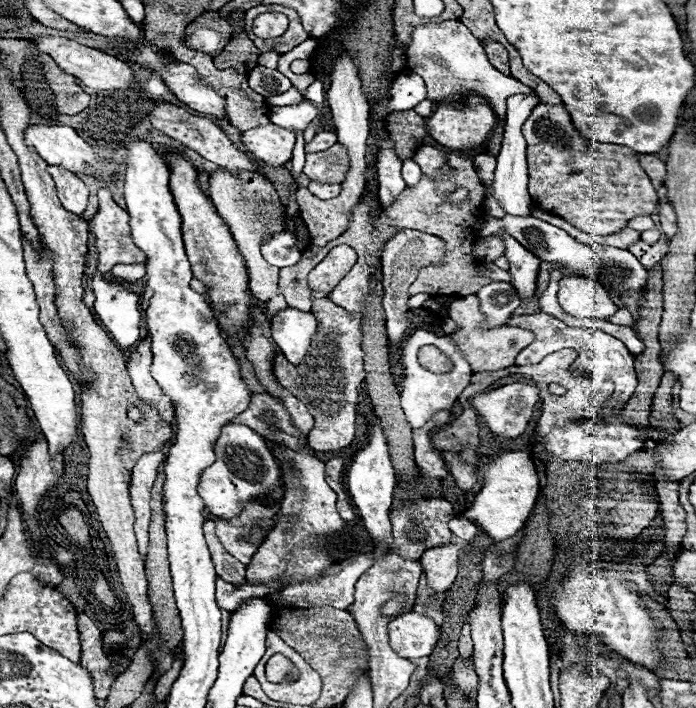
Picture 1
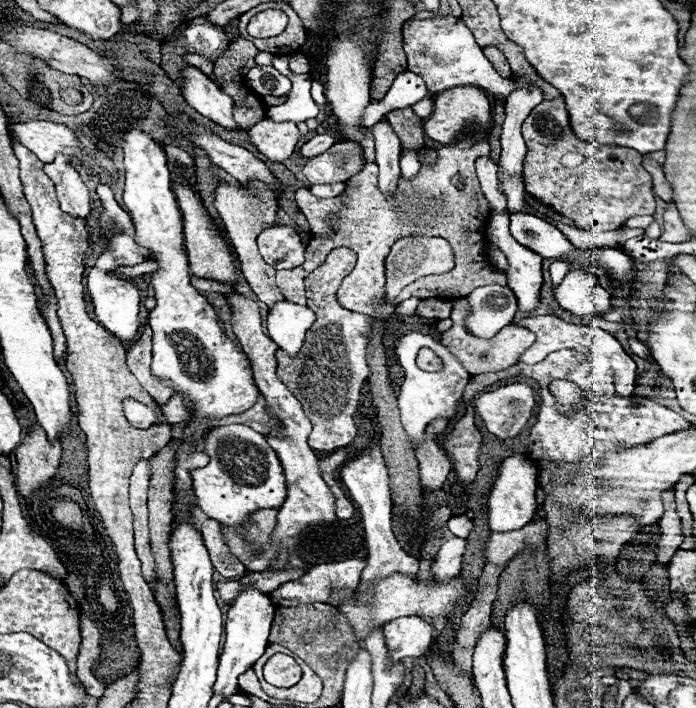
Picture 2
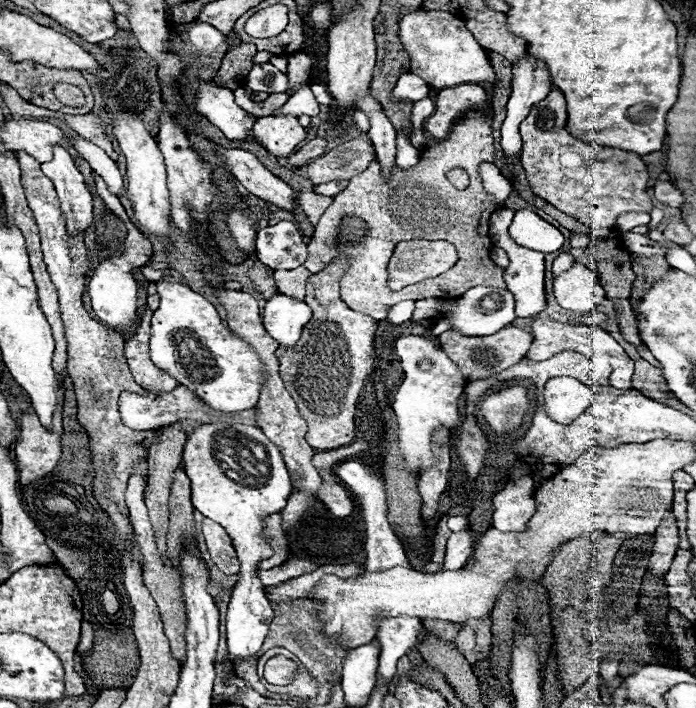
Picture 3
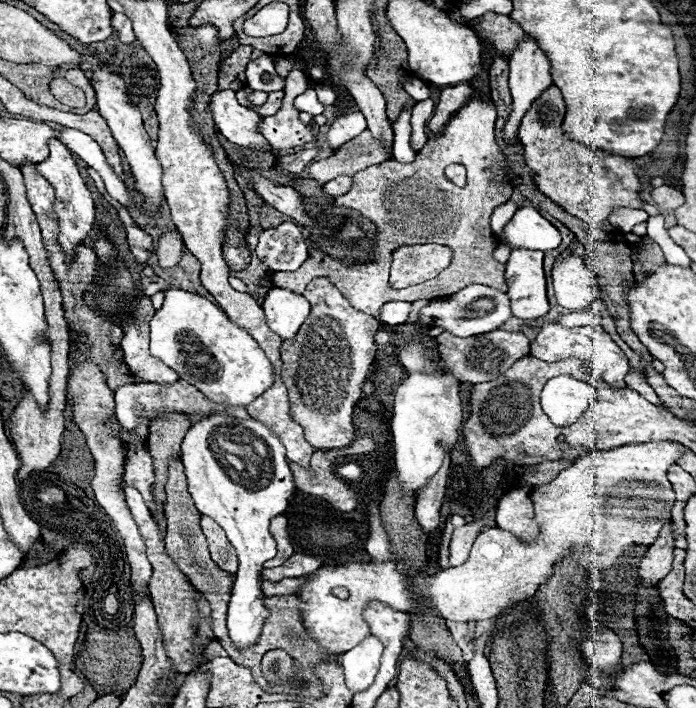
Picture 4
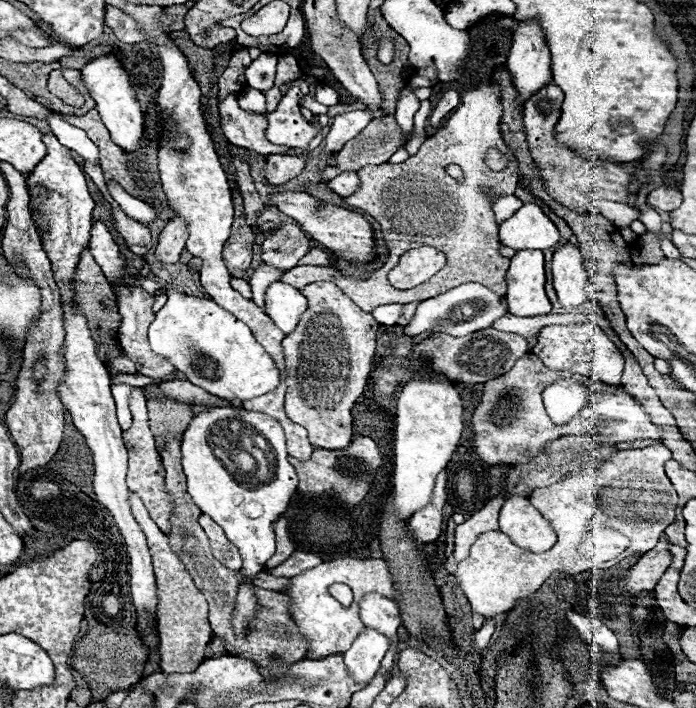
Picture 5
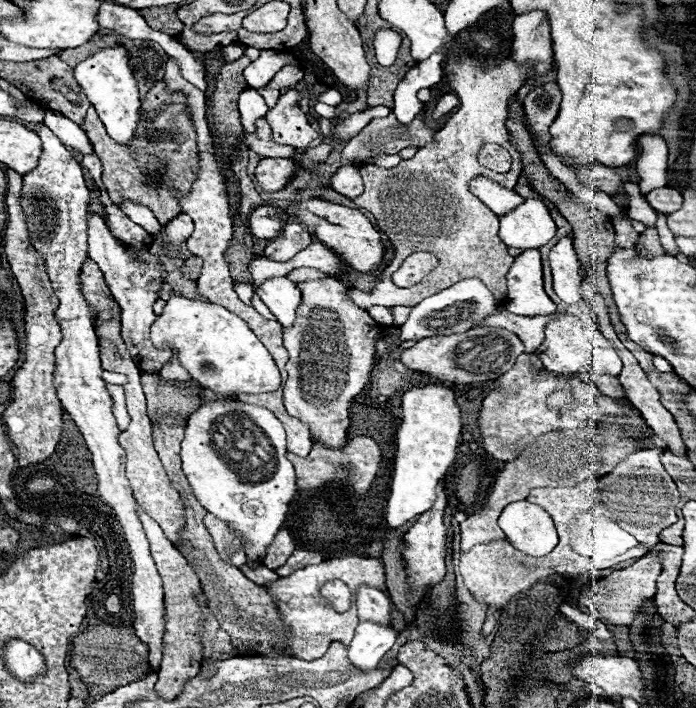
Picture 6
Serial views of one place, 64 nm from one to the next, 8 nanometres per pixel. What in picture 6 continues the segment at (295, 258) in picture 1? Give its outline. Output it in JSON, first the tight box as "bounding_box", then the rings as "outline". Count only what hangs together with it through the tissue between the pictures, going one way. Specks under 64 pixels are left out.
{"bounding_box":[264,224,312,262],"outline":[[[286,224],[282,234],[267,244],[264,256],[278,262],[285,262],[295,256],[312,240],[312,235],[302,224]]]}

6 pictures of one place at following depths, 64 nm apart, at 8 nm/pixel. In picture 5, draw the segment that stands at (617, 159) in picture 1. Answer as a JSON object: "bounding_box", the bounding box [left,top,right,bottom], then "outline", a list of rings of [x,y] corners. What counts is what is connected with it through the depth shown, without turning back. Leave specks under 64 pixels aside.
{"bounding_box":[524,84,630,212],"outline":[[[548,84],[540,88],[536,94],[532,94],[524,104],[524,130],[530,144],[530,152],[534,162],[538,164],[542,172],[542,180],[546,184],[546,190],[550,196],[554,196],[560,204],[568,206],[576,212],[596,212],[588,206],[588,198],[604,198],[614,202],[628,202],[630,200],[630,176],[624,172],[622,164],[604,162],[604,160],[586,160],[576,156],[572,150],[558,146],[554,138],[554,126],[560,118],[560,106],[562,106],[564,94],[556,84]]]}

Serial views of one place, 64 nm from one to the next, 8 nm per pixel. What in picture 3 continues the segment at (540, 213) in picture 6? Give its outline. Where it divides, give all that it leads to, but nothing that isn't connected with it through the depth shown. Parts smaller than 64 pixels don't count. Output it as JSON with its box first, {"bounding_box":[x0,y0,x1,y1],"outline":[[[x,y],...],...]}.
{"bounding_box":[508,210,564,252],"outline":[[[516,210],[516,216],[508,228],[510,238],[530,250],[538,252],[558,252],[564,244],[564,236],[546,220],[542,220],[536,212],[532,210]]]}

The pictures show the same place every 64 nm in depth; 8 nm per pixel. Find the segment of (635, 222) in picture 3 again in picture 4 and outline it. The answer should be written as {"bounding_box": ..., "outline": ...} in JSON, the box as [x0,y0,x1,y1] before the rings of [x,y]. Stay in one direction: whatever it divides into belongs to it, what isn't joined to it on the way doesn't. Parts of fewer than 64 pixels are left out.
{"bounding_box":[608,208,648,234],"outline":[[[616,208],[610,216],[608,222],[612,226],[616,226],[618,230],[622,230],[624,234],[628,234],[632,230],[634,224],[638,222],[646,222],[648,214],[644,210],[636,210],[636,208]]]}

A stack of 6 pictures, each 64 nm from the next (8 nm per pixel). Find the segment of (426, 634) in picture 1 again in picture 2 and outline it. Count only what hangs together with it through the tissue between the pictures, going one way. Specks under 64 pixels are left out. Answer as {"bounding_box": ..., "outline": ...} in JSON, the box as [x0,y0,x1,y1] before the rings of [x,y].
{"bounding_box":[382,616,432,662],"outline":[[[402,616],[382,626],[388,656],[392,662],[420,658],[432,644],[432,626],[418,616]]]}

